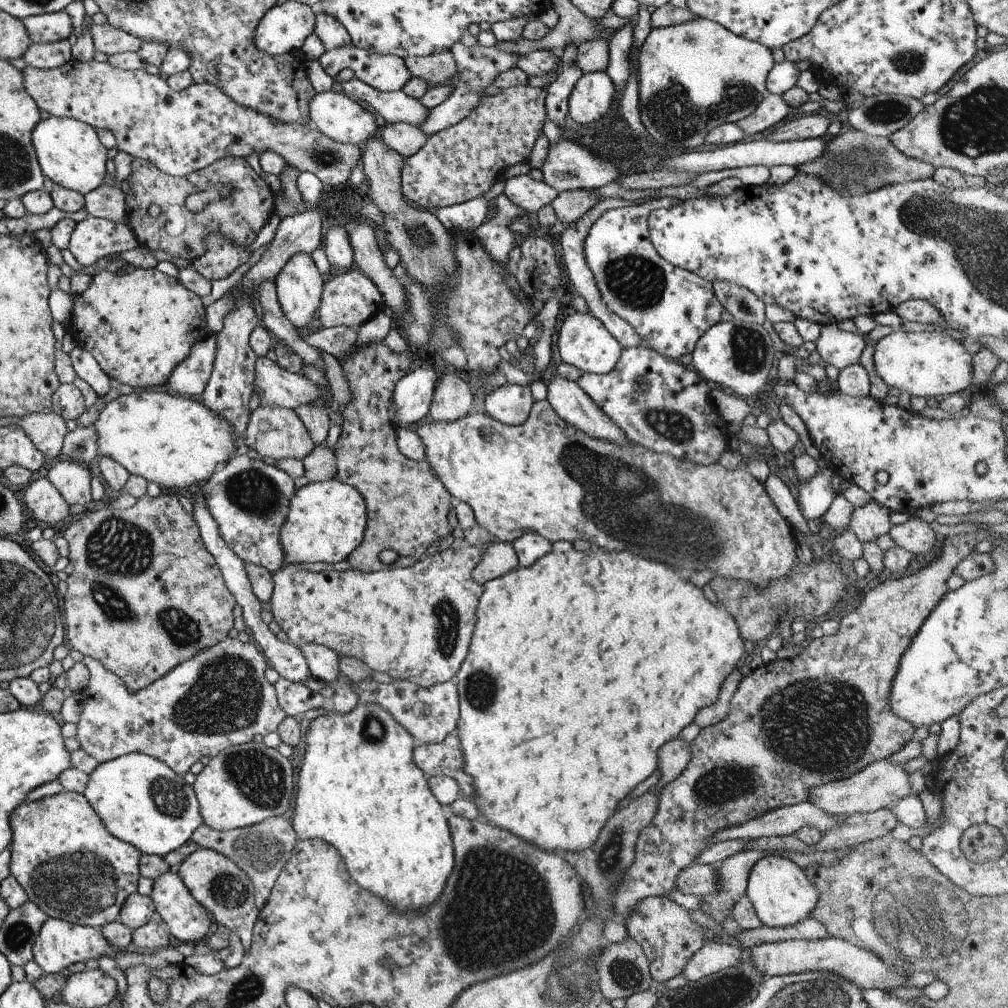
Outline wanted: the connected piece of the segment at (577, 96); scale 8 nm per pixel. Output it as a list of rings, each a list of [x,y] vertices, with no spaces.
[[[606,72],[583,73],[567,102],[567,114],[577,124],[591,124],[605,117],[613,106],[615,86]]]

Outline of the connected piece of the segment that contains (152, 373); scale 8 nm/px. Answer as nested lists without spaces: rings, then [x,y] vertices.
[[[135,267],[126,274],[102,270],[91,276],[91,282],[83,292],[72,297],[69,331],[75,337],[76,346],[87,350],[109,378],[132,388],[161,386],[166,383],[173,368],[189,354],[195,340],[208,331],[203,320],[205,309],[199,297],[177,279],[161,273],[155,267]]]

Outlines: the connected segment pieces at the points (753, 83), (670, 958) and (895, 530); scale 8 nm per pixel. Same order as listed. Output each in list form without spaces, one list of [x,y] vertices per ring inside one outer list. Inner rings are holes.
[[[707,18],[650,29],[637,54],[639,119],[645,132],[667,149],[691,150],[701,146],[705,134],[723,123],[735,123],[752,113],[767,94],[765,80],[774,65],[771,51],[757,42],[729,32]]]
[[[665,896],[643,898],[635,904],[633,912],[625,916],[623,926],[633,940],[639,943],[648,960],[649,974],[654,983],[665,982],[681,974],[683,966],[702,947],[710,934],[689,918],[689,912]]]
[[[915,517],[907,518],[902,523],[891,525],[888,530],[891,540],[911,554],[925,554],[935,544],[935,532],[929,528],[929,523]]]

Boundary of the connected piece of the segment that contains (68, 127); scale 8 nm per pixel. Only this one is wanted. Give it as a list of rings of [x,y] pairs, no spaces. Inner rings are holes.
[[[51,116],[33,127],[31,144],[43,176],[57,186],[82,195],[101,186],[105,177],[106,148],[99,142],[96,129],[88,124],[73,118]]]

